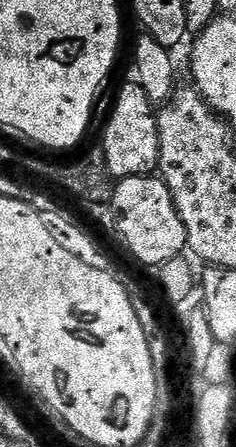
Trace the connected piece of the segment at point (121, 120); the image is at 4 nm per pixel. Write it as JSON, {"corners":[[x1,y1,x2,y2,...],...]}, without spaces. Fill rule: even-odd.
{"corners":[[128,81,128,84,117,93,112,116,104,127,102,144,104,160,113,180,119,181,135,175,150,175,159,168,160,138,156,124,157,114,157,108,150,101,150,97,146,97,142,85]]}

